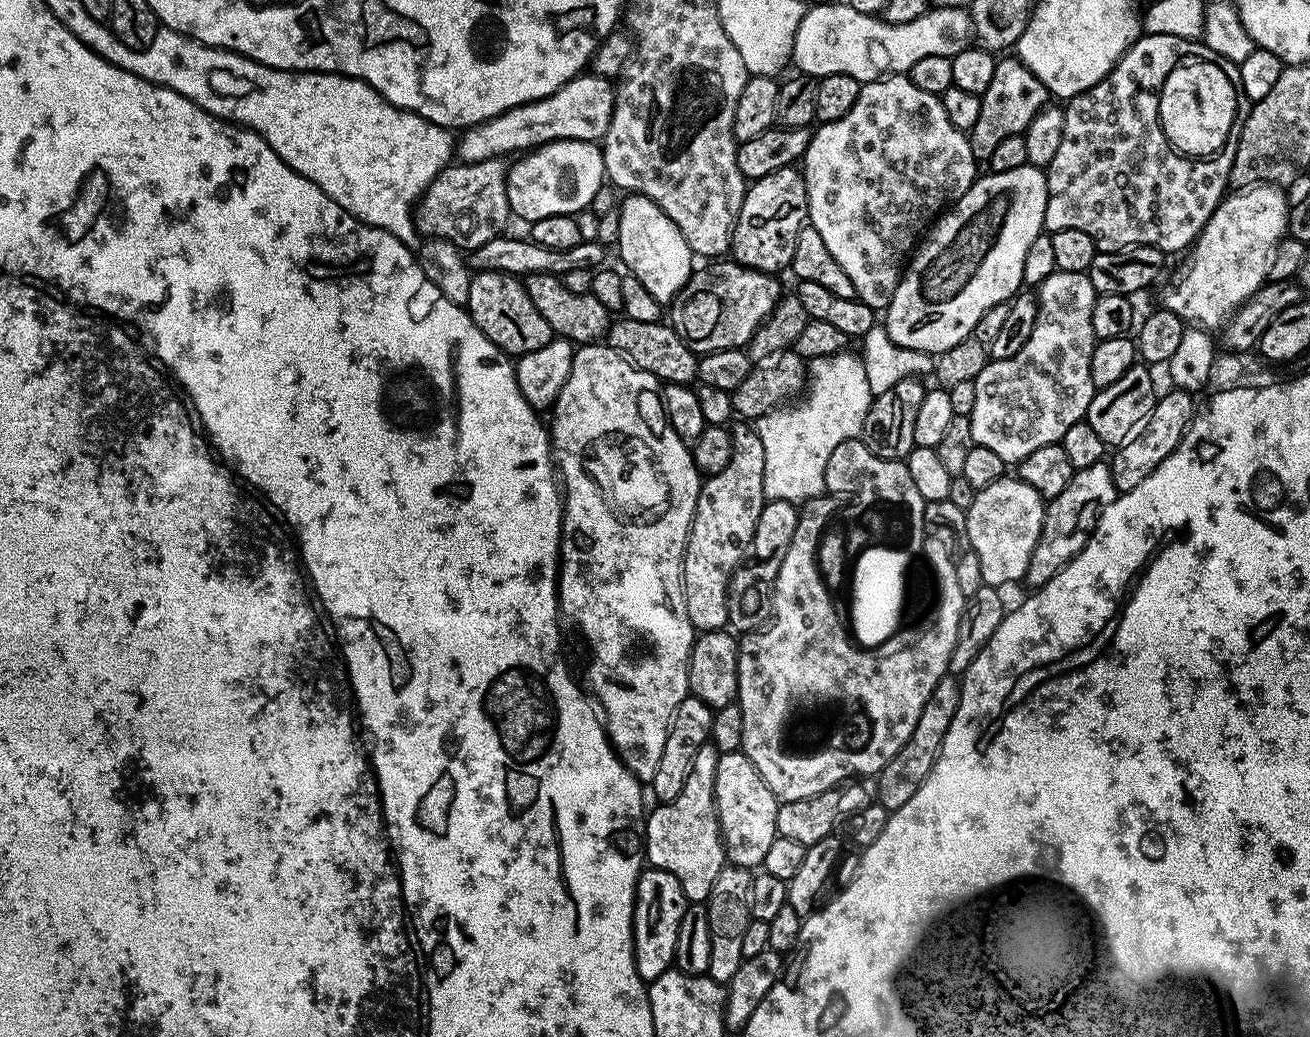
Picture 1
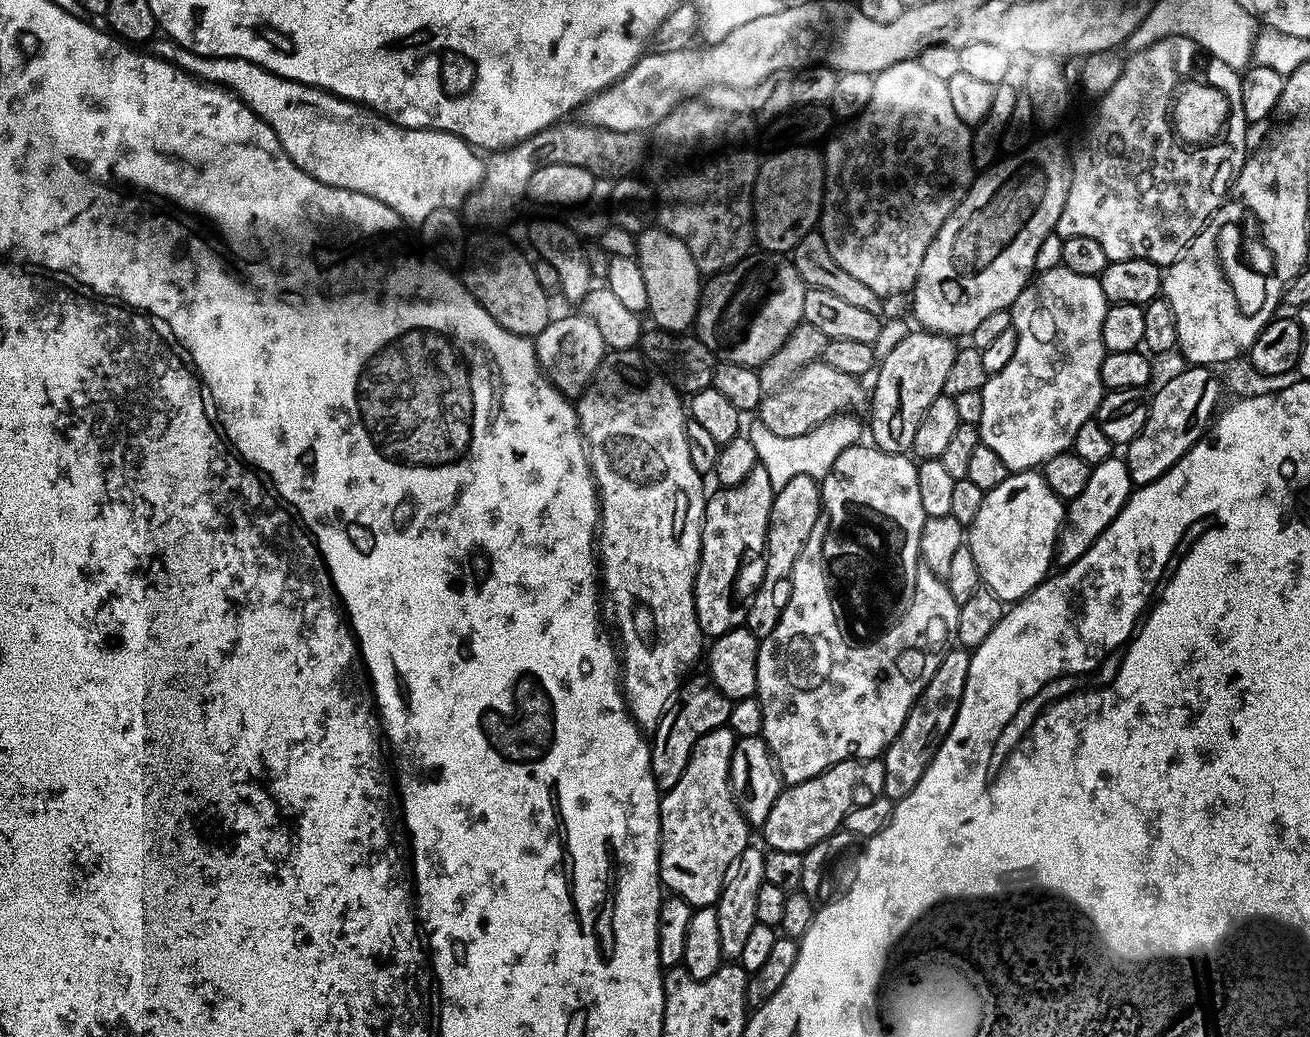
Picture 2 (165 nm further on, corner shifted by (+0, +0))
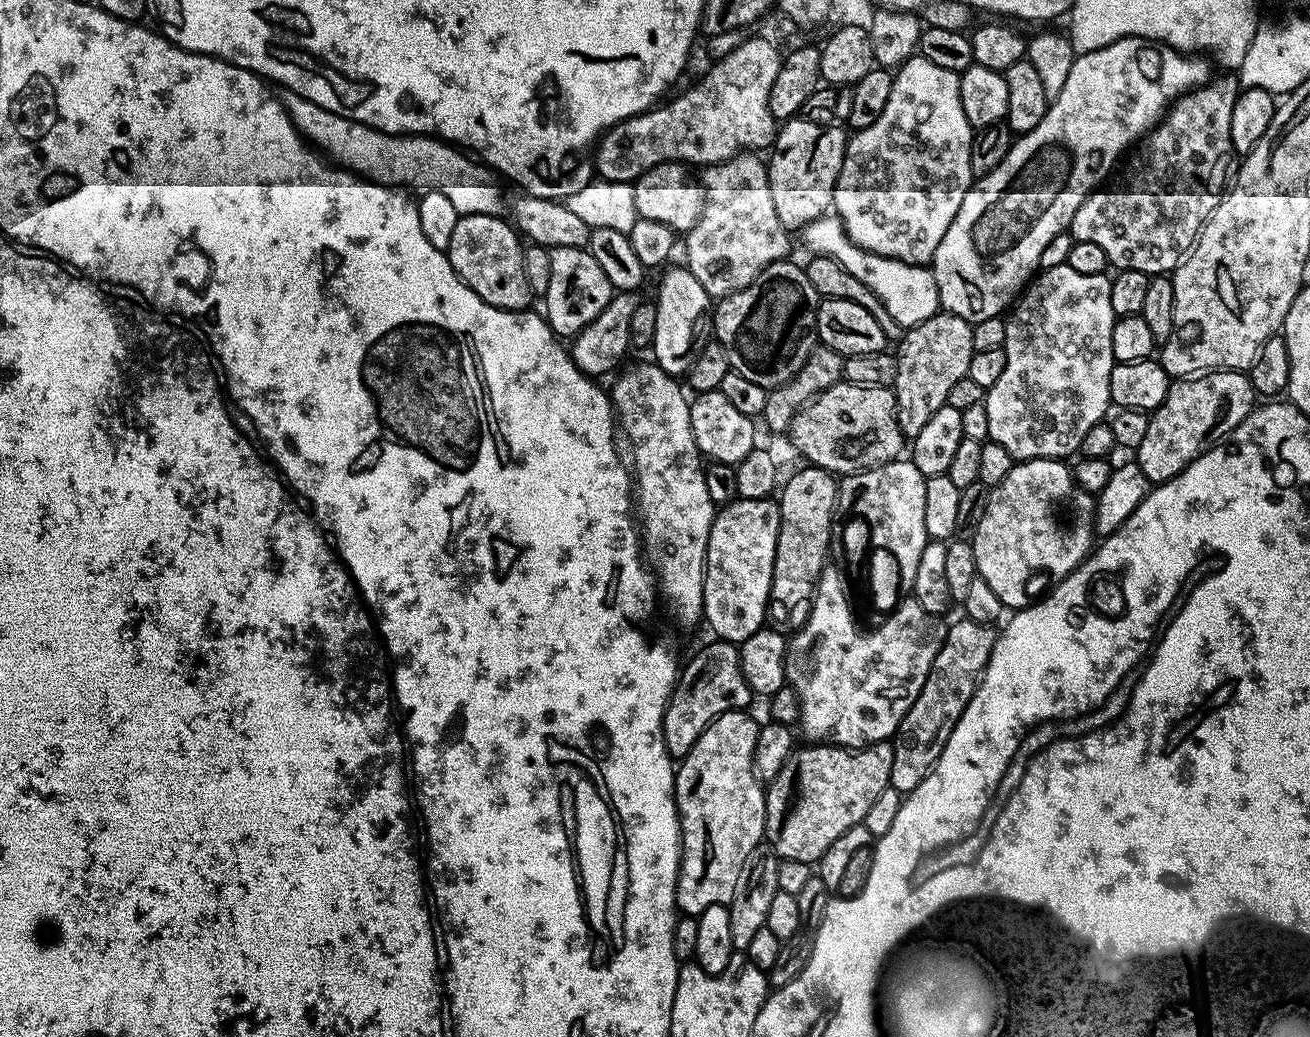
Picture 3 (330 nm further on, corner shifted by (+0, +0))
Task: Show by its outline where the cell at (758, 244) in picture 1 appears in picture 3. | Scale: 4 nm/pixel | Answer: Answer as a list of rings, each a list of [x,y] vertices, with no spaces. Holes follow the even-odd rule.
[[[803,118],[786,120],[779,125],[770,148],[772,157],[767,157],[766,163],[774,210],[778,210],[778,218],[784,228],[803,230],[832,208],[848,138],[849,133],[841,126],[818,126],[818,122]]]

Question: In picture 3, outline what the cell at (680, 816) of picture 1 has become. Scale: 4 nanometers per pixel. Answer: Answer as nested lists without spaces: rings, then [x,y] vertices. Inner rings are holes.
[[[747,711],[727,712],[722,714],[714,722],[710,722],[710,726],[706,726],[706,730],[702,730],[702,734],[698,738],[698,742],[694,742],[692,749],[687,752],[679,761],[678,767],[675,769],[676,774],[676,813],[680,816],[680,872],[676,876],[676,906],[683,915],[700,916],[702,910],[706,910],[706,906],[714,906],[715,904],[726,904],[734,898],[734,886],[738,886],[738,874],[742,874],[742,866],[748,861],[750,850],[761,847],[762,841],[765,839],[764,815],[766,814],[766,788],[762,783],[761,777],[757,773],[756,755],[754,754],[754,742],[758,742],[758,734],[760,733],[760,724],[752,716],[747,716]]]

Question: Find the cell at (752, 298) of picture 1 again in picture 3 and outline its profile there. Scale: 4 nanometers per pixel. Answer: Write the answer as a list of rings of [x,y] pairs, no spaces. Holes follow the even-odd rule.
[[[787,259],[766,266],[750,286],[719,297],[720,305],[711,313],[714,339],[726,350],[729,369],[769,390],[790,382],[818,343],[816,323],[822,298],[810,286],[807,271],[792,263]]]

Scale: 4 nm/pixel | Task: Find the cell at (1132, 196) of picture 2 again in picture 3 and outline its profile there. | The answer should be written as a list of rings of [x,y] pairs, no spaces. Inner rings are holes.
[[[1232,74],[1225,76],[1228,76],[1225,80],[1216,78],[1201,88],[1193,88],[1169,107],[1164,119],[1135,145],[1134,151],[1127,157],[1128,169],[1120,177],[1115,177],[1116,185],[1109,192],[1091,192],[1086,202],[1078,206],[1078,214],[1074,214],[1070,229],[1073,241],[1094,242],[1102,246],[1102,250],[1106,250],[1109,265],[1117,269],[1168,274],[1179,268],[1181,260],[1195,245],[1201,228],[1225,195],[1224,179],[1234,161],[1230,142],[1230,114],[1234,114],[1238,80]]]

